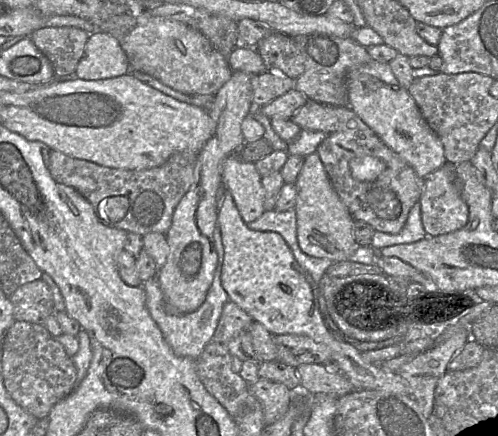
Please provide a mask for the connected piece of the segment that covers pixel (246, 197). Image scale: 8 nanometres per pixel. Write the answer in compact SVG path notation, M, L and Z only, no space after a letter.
M237 153L230 155L223 162L221 179L222 187L232 194L246 224L265 212L265 190L255 163L243 161Z

